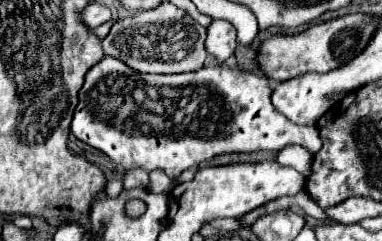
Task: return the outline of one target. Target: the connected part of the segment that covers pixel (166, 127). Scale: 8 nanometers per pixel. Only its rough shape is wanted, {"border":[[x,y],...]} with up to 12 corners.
{"border":[[85,75],[77,139],[171,179],[231,151],[317,153],[267,77]]}

